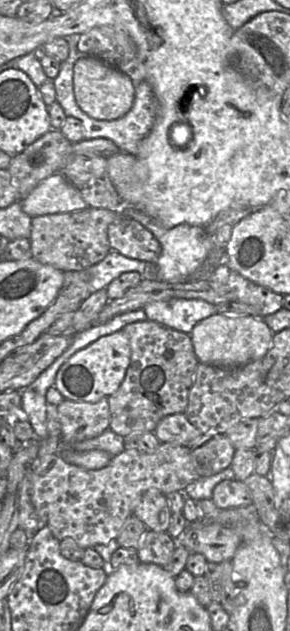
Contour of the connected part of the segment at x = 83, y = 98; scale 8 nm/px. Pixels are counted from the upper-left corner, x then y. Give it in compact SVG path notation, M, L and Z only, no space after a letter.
M82 56L73 69L73 89L78 106L96 120L116 120L127 114L135 97L136 84L117 68L95 56Z

